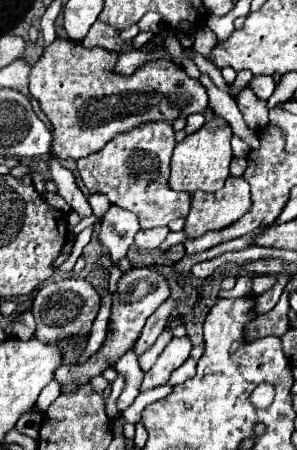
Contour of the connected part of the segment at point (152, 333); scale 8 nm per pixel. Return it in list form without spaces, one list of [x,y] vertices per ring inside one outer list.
[[[168,298],[168,300],[166,300],[164,304],[160,304],[160,308],[146,320],[144,330],[142,330],[140,338],[136,340],[136,344],[134,344],[134,348],[132,348],[136,356],[142,356],[142,352],[146,352],[146,350],[156,342],[156,338],[162,334],[166,322],[168,322],[168,318],[170,318],[172,308],[174,308],[174,300]]]

